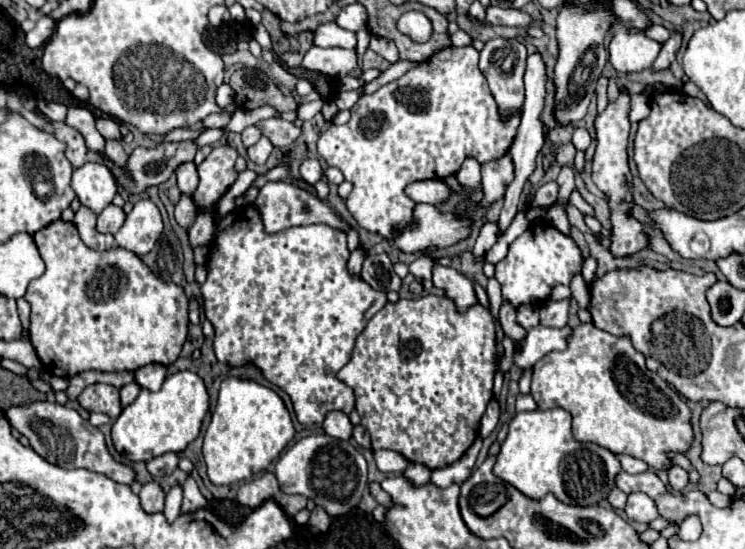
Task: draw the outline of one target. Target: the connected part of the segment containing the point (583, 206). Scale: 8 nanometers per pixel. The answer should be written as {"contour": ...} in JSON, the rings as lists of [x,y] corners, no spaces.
{"contour":[[[577,188],[571,193],[569,203],[577,207],[585,216],[594,215],[593,207],[590,207],[590,205],[583,199]]]}

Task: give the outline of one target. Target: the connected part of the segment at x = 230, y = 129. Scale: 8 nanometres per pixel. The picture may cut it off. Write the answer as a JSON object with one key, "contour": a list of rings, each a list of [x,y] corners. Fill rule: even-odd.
{"contour":[[[269,105],[253,110],[243,110],[243,108],[240,108],[232,115],[225,130],[226,133],[241,133],[248,126],[254,125],[261,120],[276,116],[279,116],[279,112]]]}

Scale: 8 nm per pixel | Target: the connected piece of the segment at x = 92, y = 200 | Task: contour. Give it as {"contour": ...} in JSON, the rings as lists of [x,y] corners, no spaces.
{"contour":[[[89,162],[73,172],[71,188],[75,190],[81,206],[89,208],[95,214],[101,214],[103,208],[109,206],[113,196],[117,194],[117,182],[111,170],[95,162]]]}

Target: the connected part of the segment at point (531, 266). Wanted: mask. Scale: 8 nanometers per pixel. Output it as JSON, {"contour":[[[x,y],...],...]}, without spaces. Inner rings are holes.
{"contour":[[[533,224],[529,232],[521,234],[509,246],[507,258],[495,266],[495,278],[503,286],[503,298],[509,300],[513,306],[519,304],[539,306],[549,298],[553,286],[569,284],[569,280],[579,270],[581,270],[581,252],[577,244],[553,226]]]}

